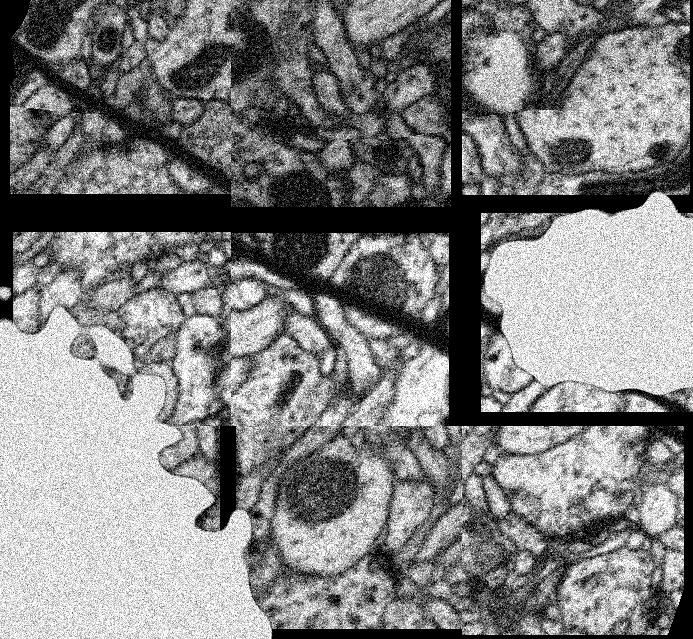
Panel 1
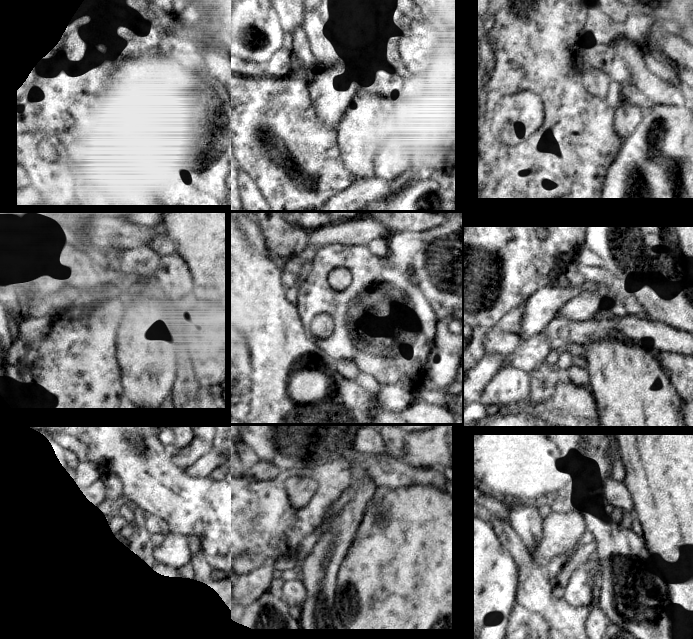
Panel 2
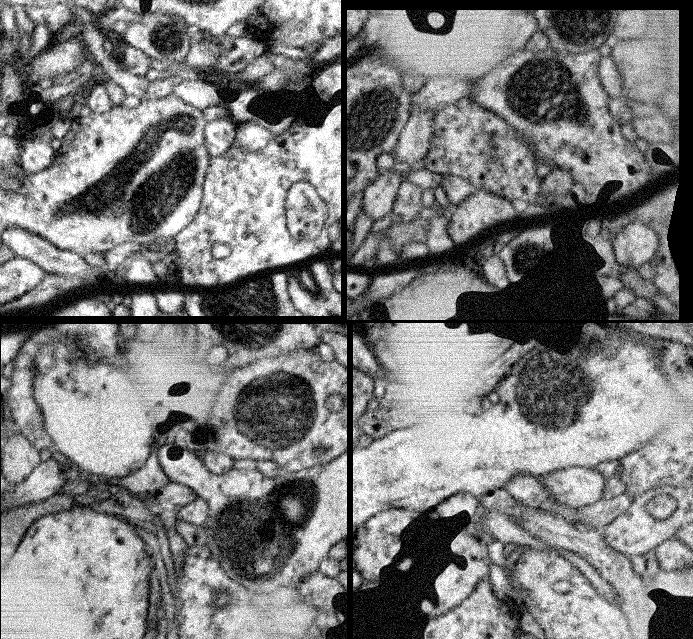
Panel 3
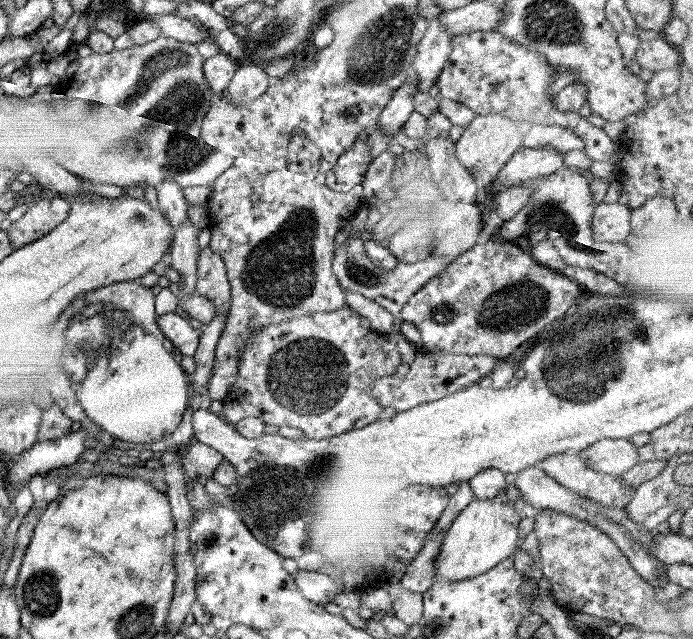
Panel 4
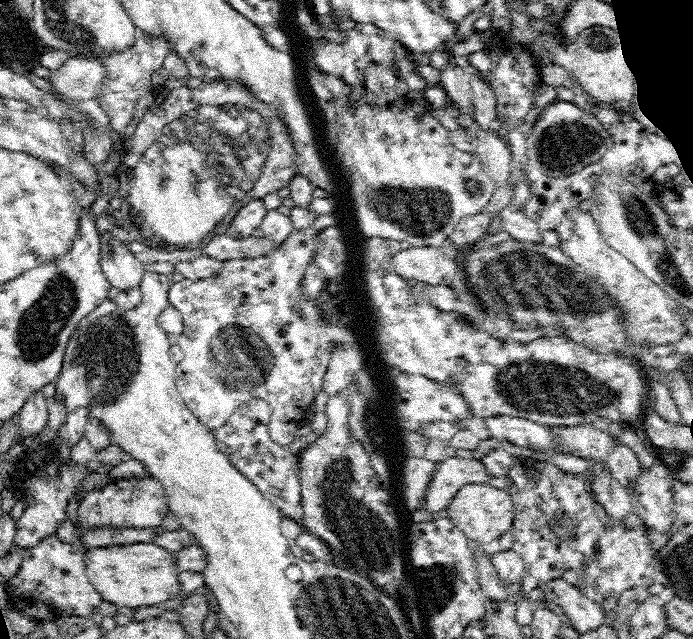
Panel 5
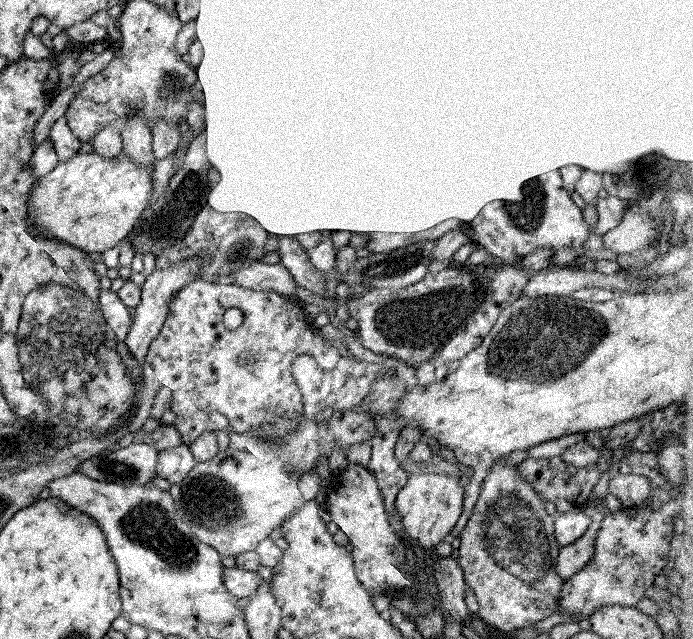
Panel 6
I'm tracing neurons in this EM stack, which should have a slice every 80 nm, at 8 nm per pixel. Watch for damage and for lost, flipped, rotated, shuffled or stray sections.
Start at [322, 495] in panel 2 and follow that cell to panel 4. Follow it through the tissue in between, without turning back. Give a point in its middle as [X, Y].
[239, 581]

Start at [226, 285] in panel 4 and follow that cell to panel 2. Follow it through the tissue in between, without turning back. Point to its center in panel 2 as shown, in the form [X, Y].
[543, 305]

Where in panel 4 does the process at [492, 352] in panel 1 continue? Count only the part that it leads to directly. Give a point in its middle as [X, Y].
[413, 512]

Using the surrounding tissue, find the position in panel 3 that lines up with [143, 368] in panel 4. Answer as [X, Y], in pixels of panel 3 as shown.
[109, 400]

